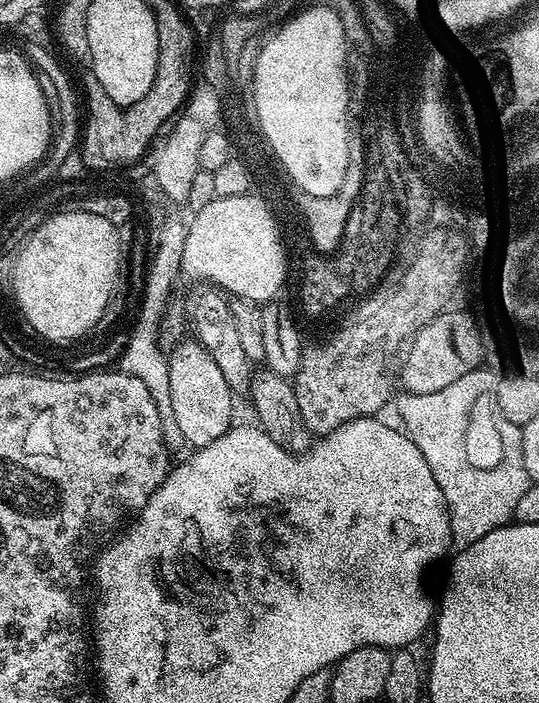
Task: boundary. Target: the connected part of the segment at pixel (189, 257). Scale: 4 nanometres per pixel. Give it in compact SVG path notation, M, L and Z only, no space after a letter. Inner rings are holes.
M216 196L202 211L191 217L192 225L187 225L180 262L183 275L193 276L196 282L207 282L241 300L275 301L272 292L276 290L276 285L280 284L286 269L281 264L280 250L276 245L276 231L272 229L278 220L269 208L267 203L258 202L257 199Z

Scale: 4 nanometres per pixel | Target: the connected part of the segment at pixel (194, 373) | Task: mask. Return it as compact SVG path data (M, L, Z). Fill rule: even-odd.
M187 338L167 357L170 374L170 406L174 410L174 422L178 422L178 430L182 430L185 445L193 449L210 446L210 442L218 442L222 434L233 427L232 400L234 394L230 386L226 386L226 378L222 378L222 370L218 370L214 358L194 338Z

